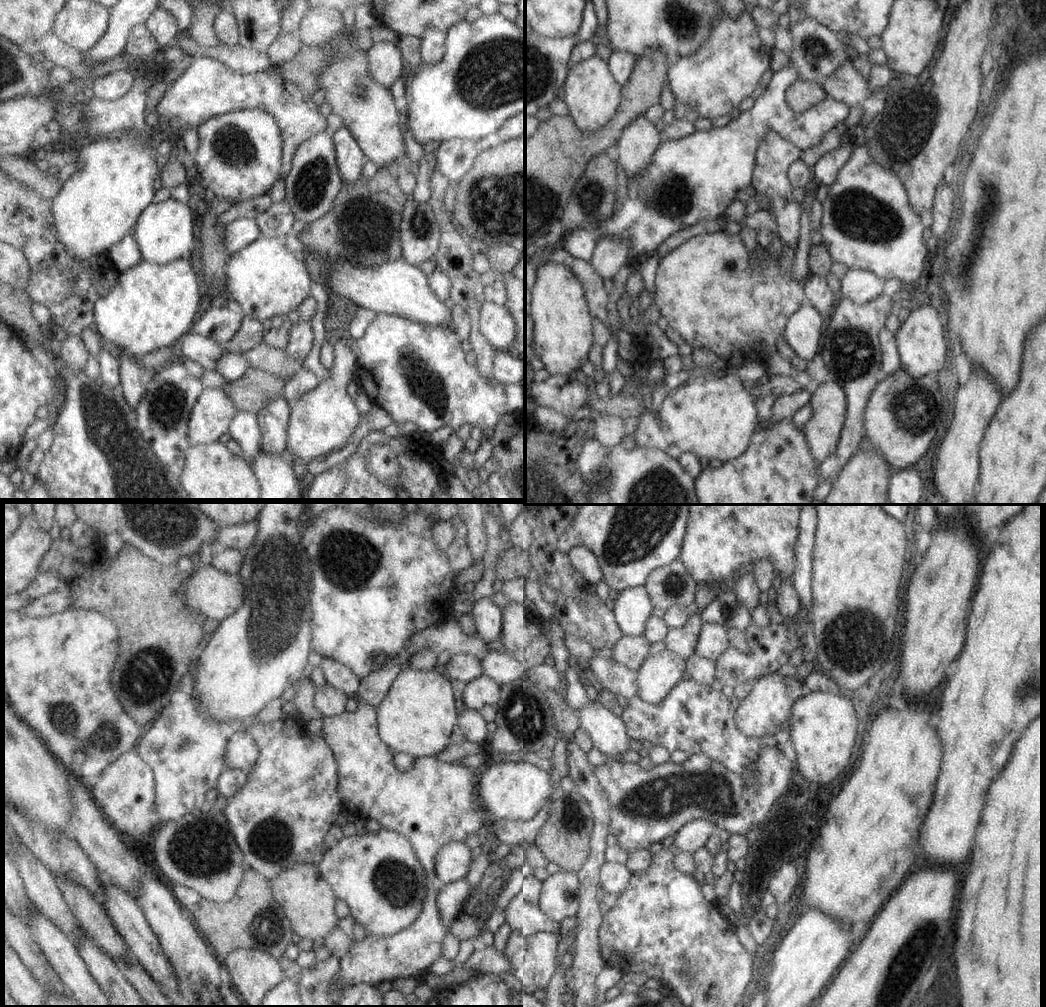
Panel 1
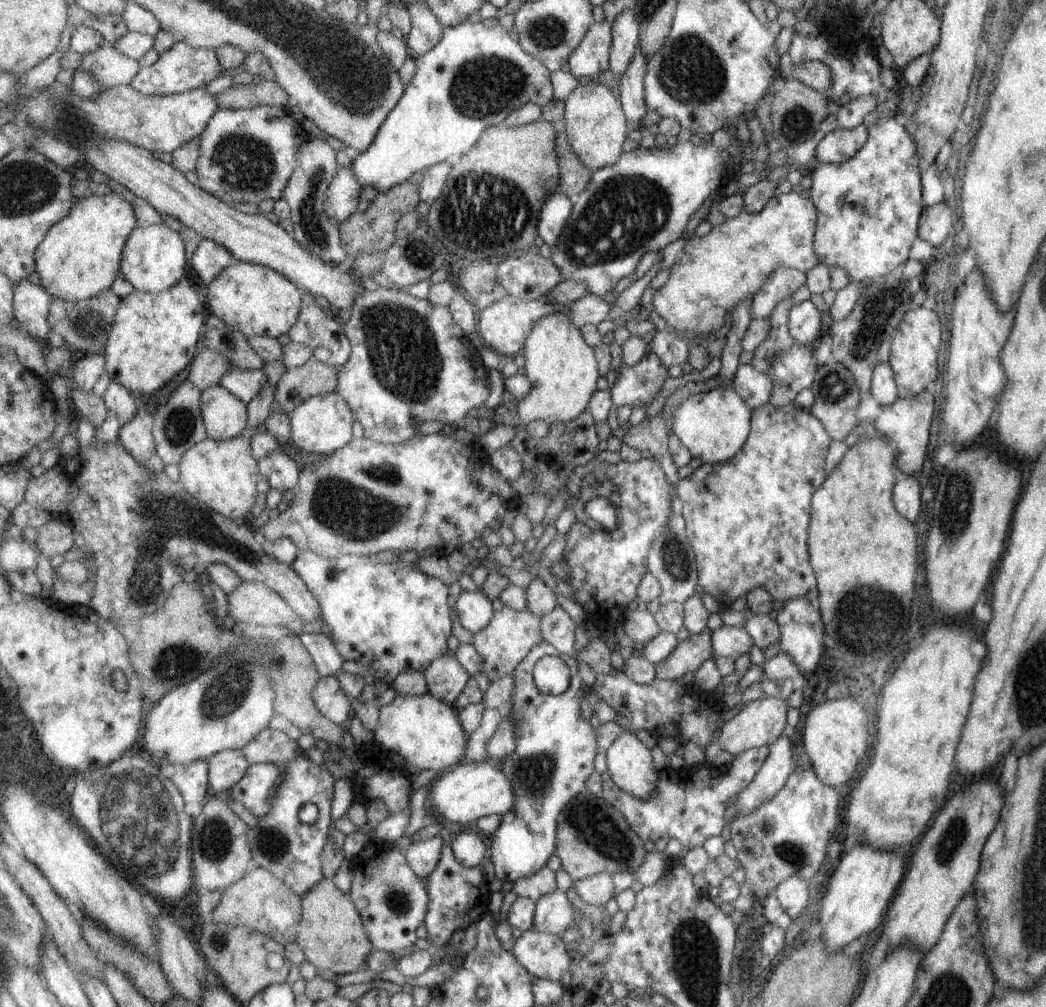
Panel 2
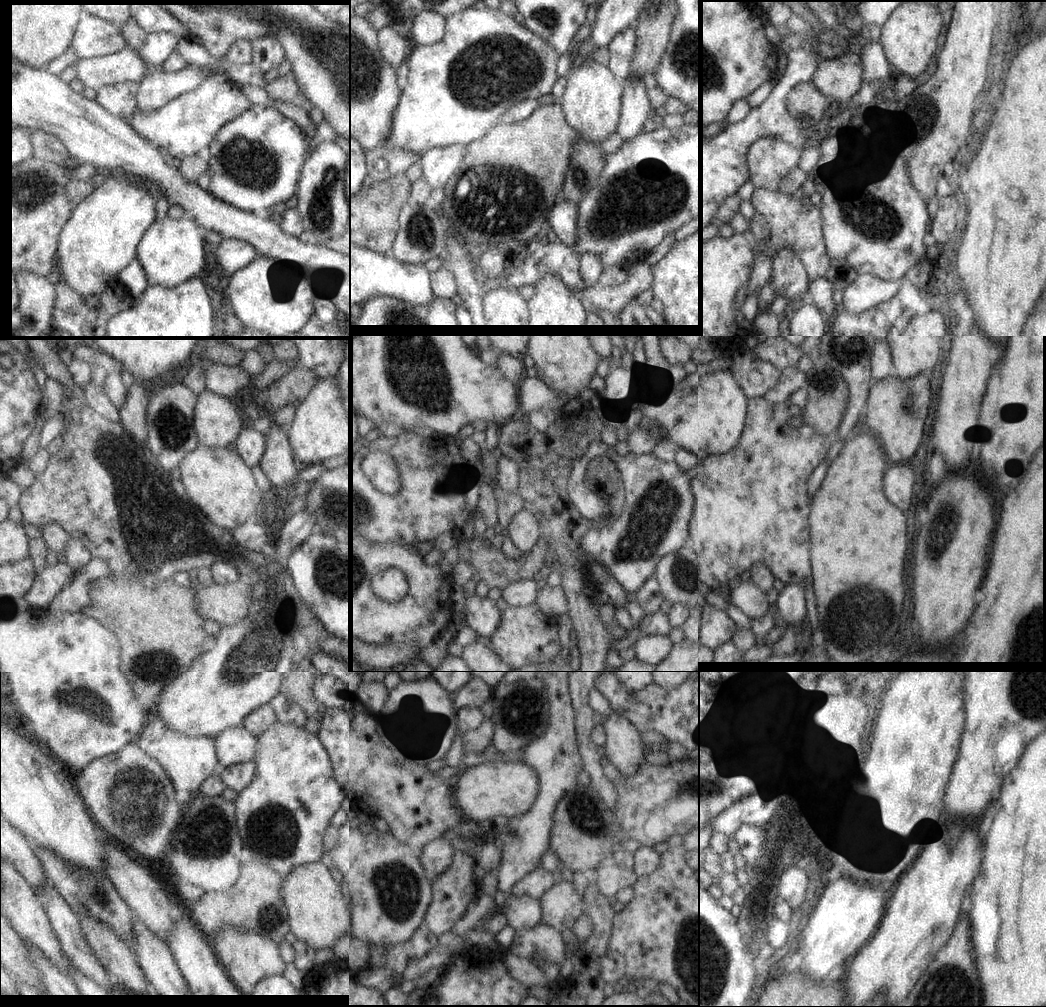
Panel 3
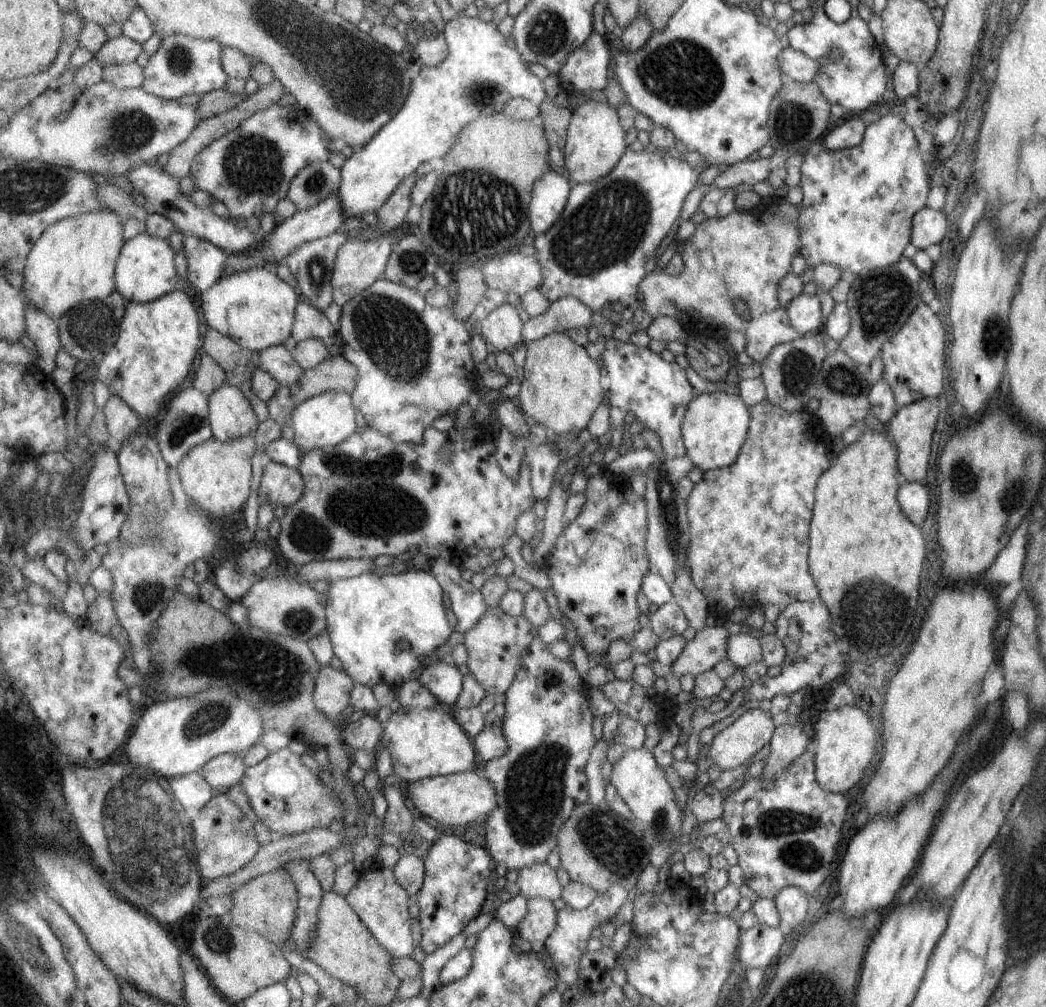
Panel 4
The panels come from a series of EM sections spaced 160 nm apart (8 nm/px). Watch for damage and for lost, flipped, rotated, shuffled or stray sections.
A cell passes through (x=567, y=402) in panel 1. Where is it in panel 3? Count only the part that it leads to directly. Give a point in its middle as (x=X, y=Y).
(x=536, y=395)

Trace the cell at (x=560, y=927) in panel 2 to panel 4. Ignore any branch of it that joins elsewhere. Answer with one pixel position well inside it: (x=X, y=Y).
(x=542, y=921)

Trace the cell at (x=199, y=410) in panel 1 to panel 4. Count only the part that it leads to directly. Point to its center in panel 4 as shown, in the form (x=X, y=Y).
(x=232, y=417)

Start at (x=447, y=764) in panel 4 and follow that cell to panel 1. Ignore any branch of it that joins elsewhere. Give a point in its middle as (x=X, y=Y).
(x=420, y=712)

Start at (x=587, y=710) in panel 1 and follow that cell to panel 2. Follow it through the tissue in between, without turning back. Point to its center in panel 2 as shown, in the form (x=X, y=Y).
(x=630, y=762)

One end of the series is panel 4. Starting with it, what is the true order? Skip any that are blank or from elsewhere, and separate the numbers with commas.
4, 2, 3, 1

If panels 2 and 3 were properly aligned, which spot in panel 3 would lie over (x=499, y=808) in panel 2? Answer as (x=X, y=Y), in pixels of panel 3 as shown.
(x=499, y=805)

